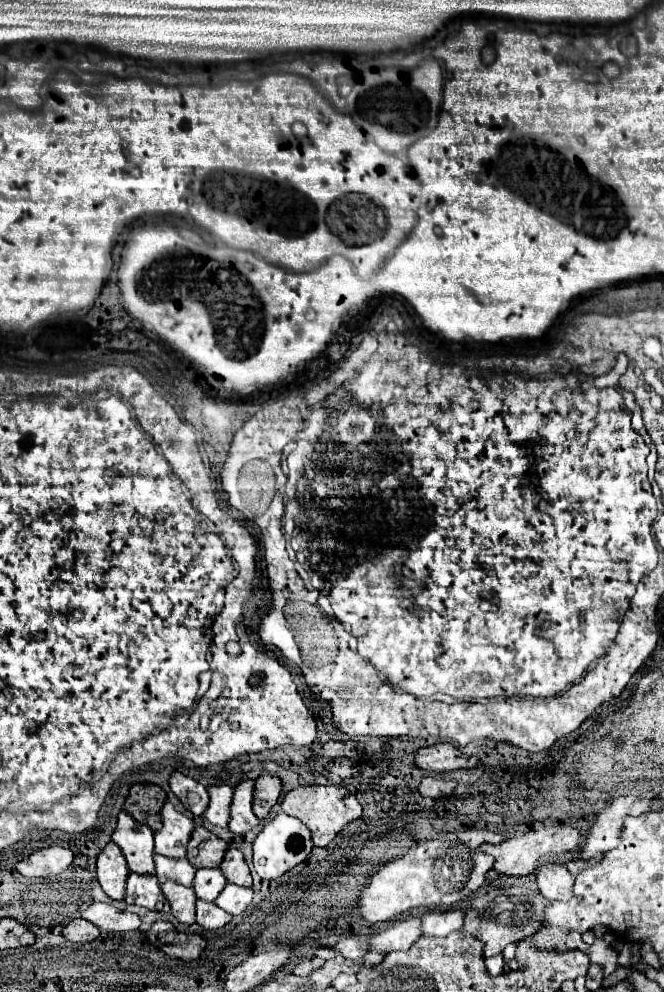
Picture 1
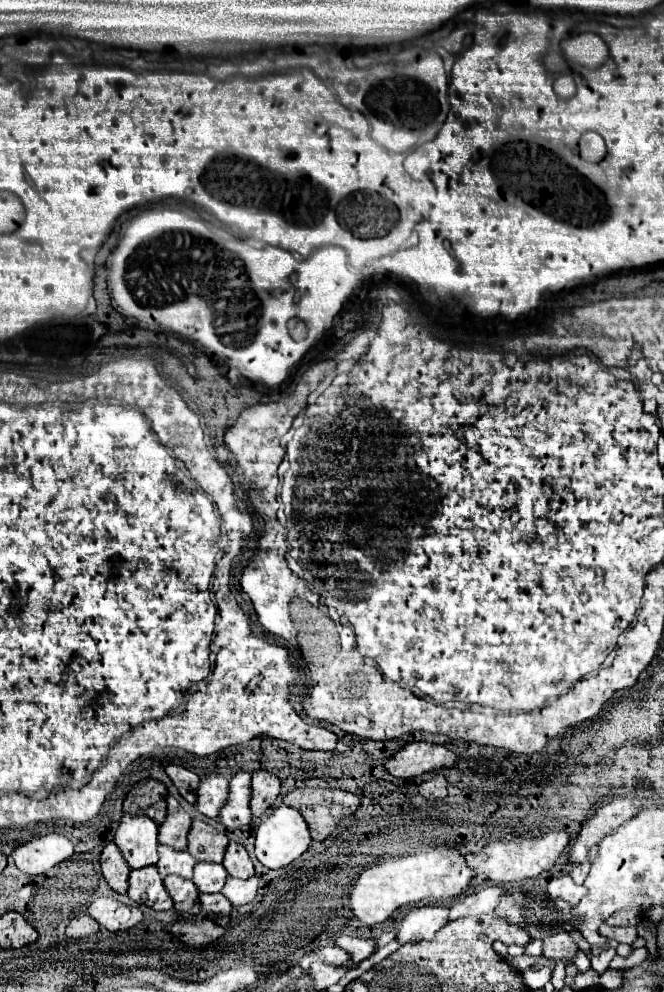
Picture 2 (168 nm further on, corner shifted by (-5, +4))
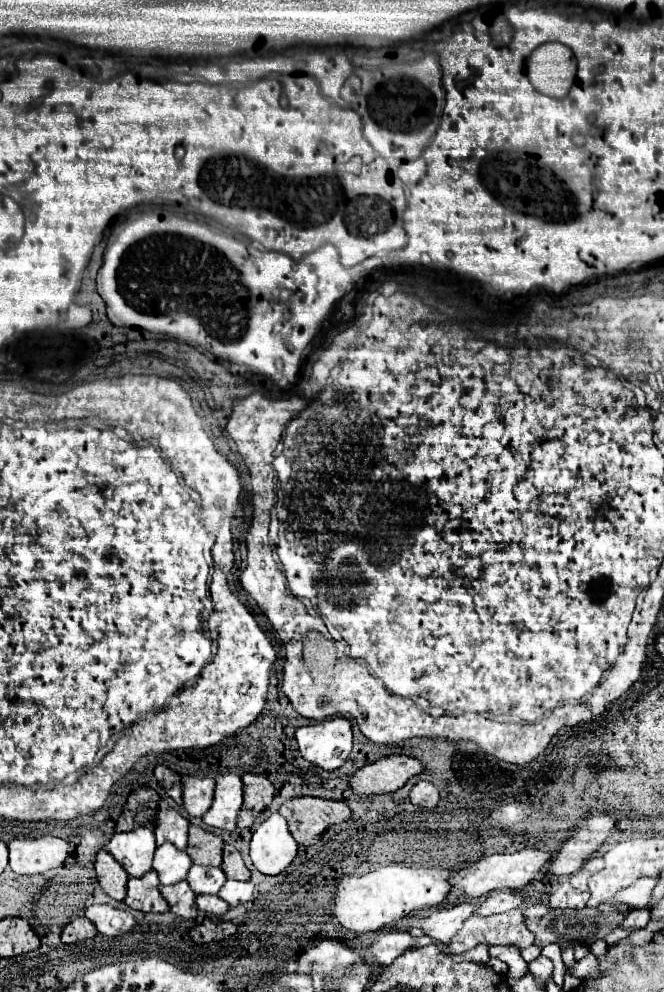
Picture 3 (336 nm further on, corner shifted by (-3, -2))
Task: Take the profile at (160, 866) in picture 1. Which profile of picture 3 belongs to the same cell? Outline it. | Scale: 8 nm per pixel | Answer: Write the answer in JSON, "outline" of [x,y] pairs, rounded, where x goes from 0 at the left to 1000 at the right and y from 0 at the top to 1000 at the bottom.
{"outline":[[[247,849],[235,855],[232,861],[232,877],[238,879],[238,885],[244,891],[265,891],[271,887],[280,887],[280,881],[289,873],[289,867],[280,859],[271,859],[256,849]]]}

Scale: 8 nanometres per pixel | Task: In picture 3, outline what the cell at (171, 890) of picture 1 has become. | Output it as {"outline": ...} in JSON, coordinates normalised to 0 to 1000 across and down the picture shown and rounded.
{"outline":[[[268,889],[268,891],[259,891],[259,893],[241,891],[238,897],[250,905],[250,909],[256,911],[256,919],[262,919],[265,923],[283,925],[283,927],[295,925],[295,921],[298,921],[298,915],[295,915],[295,909],[292,909],[295,901],[283,893],[283,889]]]}

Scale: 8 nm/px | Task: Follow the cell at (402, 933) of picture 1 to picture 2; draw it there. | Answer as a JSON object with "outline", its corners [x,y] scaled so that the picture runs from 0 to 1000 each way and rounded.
{"outline":[[[636,913],[617,917],[617,921],[602,929],[599,950],[633,950],[651,948],[654,942],[675,929],[675,915],[669,913]]]}

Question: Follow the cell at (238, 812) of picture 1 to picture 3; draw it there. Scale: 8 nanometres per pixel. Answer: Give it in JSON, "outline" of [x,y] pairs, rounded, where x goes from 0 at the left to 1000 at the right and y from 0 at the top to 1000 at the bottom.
{"outline":[[[355,780],[325,782],[325,800],[316,817],[304,823],[313,833],[352,837],[364,815],[364,784]]]}

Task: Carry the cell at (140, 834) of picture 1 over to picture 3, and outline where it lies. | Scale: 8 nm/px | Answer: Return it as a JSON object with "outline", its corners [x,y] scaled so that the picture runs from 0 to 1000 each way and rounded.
{"outline":[[[211,833],[199,839],[172,841],[160,851],[160,857],[196,883],[217,883],[223,877],[229,877],[232,855],[232,839],[220,833]]]}

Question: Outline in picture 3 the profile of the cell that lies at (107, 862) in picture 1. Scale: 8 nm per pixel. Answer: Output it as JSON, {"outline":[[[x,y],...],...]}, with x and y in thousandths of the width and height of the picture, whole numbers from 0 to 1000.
{"outline":[[[151,857],[145,863],[145,883],[148,883],[148,891],[154,893],[154,897],[169,903],[172,907],[187,907],[190,903],[190,889],[193,889],[193,881],[187,879],[187,875],[169,865],[166,859]]]}

